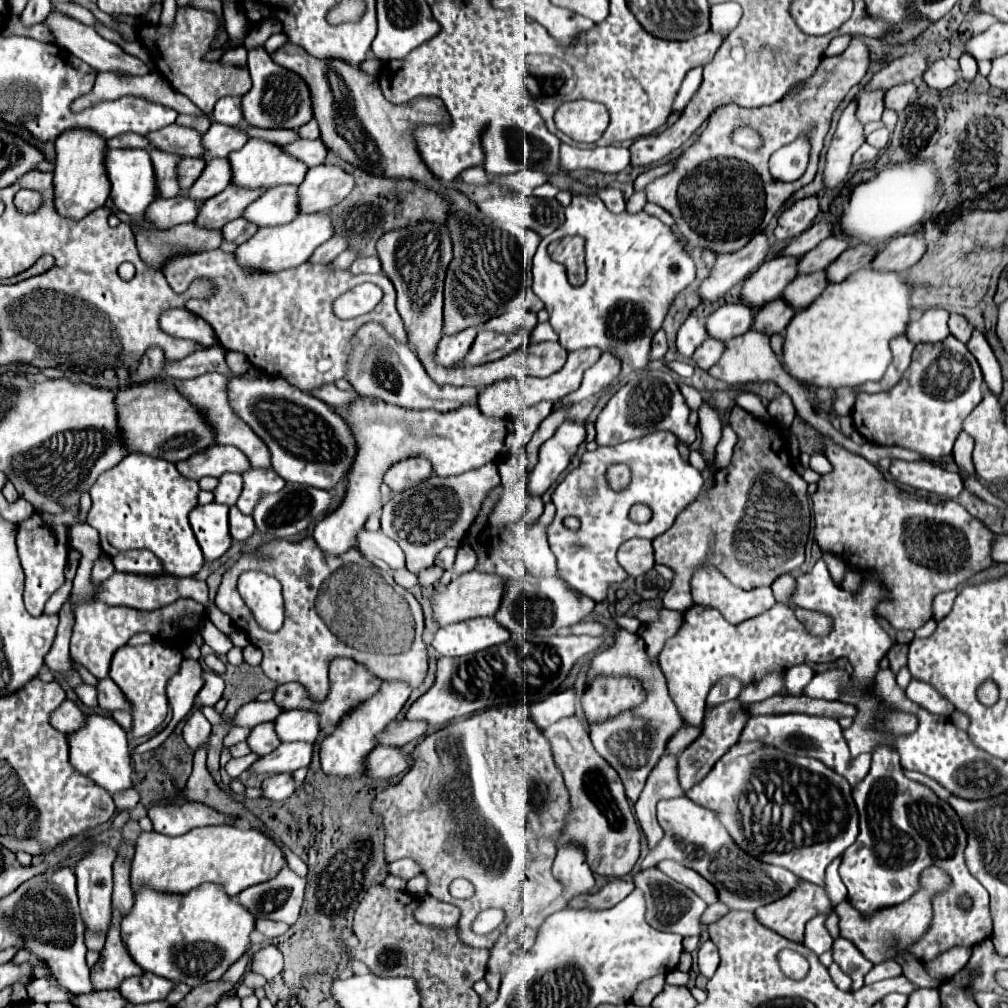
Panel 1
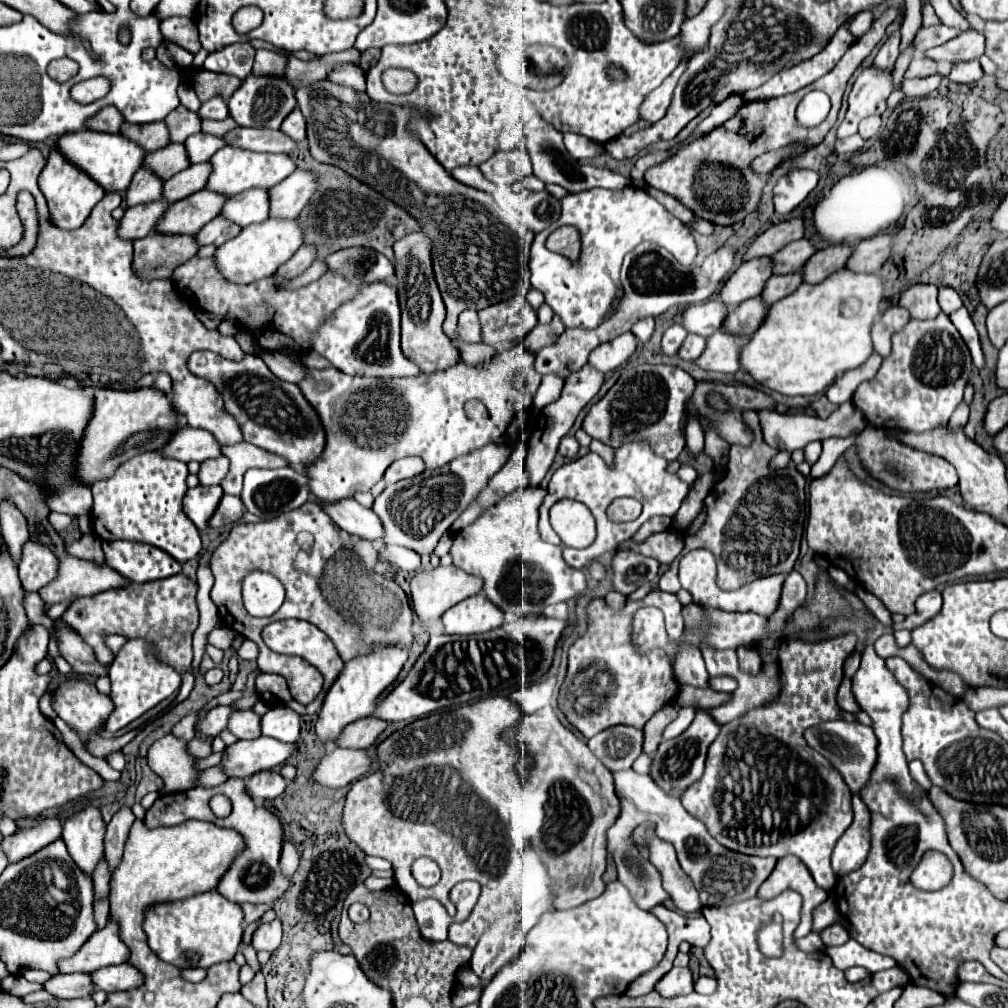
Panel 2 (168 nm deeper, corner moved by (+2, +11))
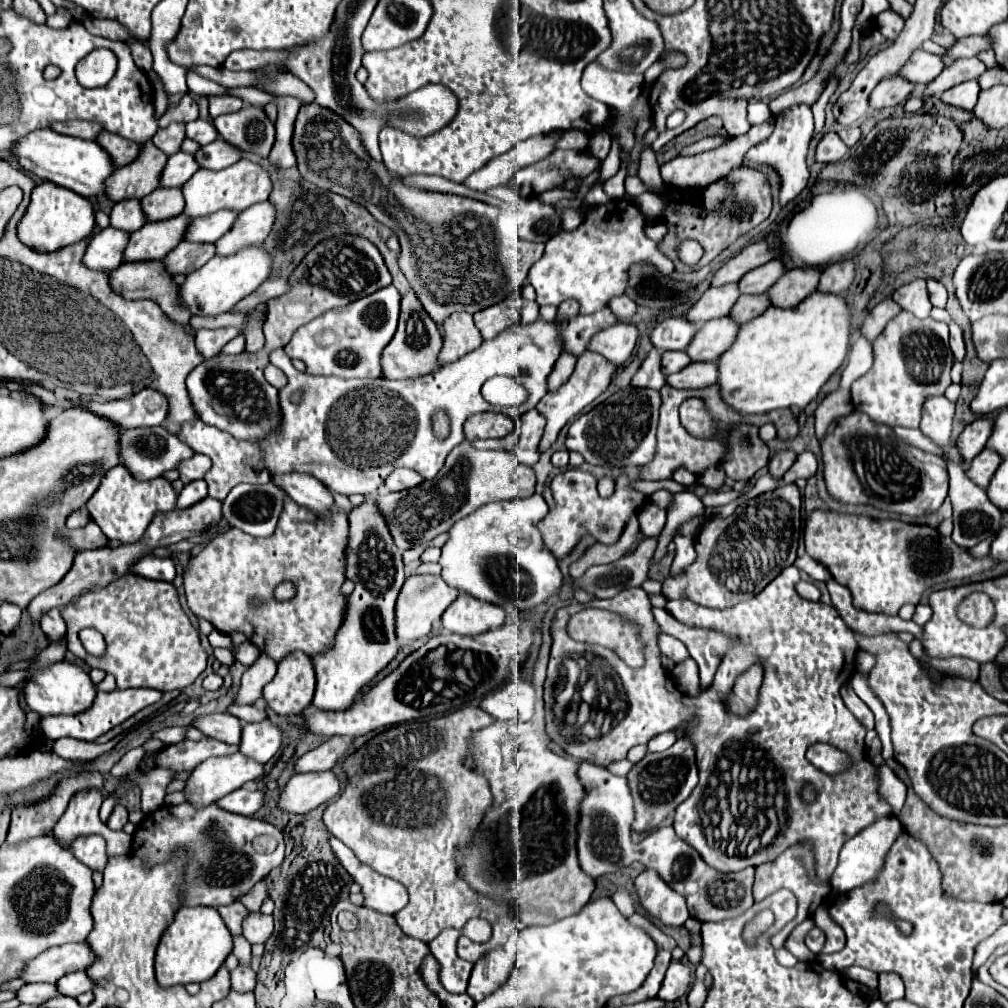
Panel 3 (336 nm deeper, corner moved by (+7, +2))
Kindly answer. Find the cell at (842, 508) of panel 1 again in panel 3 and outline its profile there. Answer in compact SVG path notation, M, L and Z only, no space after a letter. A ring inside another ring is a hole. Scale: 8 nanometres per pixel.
M820 509L806 519L804 543L806 553L850 589L856 609L884 615L898 615L902 605L918 605L926 591L984 573L1000 563L990 555L974 557L968 549L952 543L952 537L942 537L938 527Z

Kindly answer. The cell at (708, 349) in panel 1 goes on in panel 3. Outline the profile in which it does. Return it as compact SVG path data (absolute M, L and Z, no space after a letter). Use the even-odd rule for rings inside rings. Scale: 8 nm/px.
M664 351L662 353L662 373L664 375L672 375L690 363L692 359L688 359L686 351Z

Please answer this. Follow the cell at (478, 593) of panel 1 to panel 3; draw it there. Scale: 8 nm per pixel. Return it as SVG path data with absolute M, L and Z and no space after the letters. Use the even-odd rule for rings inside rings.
M412 575L406 579L398 601L396 601L396 635L398 641L410 639L422 639L430 633L432 623L442 617L442 613L454 603L458 597L458 589L444 583L440 575Z

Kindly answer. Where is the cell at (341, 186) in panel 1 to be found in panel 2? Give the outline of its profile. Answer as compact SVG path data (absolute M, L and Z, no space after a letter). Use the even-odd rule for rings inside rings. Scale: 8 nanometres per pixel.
M295 170L289 178L269 190L269 218L297 218L301 208L313 196L317 176L305 170Z

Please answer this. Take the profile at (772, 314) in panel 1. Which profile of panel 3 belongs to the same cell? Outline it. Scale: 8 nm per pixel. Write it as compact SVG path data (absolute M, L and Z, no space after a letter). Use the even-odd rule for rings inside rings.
M730 317L712 319L698 329L686 353L692 357L692 361L718 361L726 347L736 341L738 331L740 323Z

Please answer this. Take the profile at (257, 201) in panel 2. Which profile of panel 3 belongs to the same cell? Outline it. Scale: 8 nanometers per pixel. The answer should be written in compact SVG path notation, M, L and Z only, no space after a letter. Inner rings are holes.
M216 211L208 217L192 219L186 237L196 243L216 243L220 235L226 235L232 229L232 223L236 223L238 211Z

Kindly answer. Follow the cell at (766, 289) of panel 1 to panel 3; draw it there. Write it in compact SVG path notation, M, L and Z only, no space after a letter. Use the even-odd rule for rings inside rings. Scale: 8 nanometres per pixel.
M726 283L724 287L710 287L700 297L700 301L686 313L686 319L696 325L702 325L704 321L710 319L728 317L738 297L740 297L738 283Z

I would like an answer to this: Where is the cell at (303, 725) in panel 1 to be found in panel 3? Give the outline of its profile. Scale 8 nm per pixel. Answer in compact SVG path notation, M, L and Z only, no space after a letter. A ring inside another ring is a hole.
M272 721L246 723L242 729L240 751L260 763L268 763L282 747L282 731Z

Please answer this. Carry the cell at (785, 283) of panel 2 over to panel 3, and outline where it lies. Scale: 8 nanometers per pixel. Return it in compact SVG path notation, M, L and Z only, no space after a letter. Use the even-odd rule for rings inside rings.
M764 293L764 295L742 295L736 301L736 305L732 307L730 317L738 323L746 323L746 321L754 319L756 315L762 315L768 309L768 305L772 305L768 293Z

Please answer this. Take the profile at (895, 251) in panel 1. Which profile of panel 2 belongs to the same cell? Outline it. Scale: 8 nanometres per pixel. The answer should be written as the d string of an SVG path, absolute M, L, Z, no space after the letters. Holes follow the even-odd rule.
M877 234L869 240L859 242L853 248L845 268L853 270L853 272L873 274L885 262L885 258L889 256L889 250L891 250L891 234Z

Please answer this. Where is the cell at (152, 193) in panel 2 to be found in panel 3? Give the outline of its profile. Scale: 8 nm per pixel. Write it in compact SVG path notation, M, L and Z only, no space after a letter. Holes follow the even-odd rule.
M124 199L118 201L110 213L110 223L116 229L134 233L138 231L148 219L144 219L144 211L140 207L140 199Z

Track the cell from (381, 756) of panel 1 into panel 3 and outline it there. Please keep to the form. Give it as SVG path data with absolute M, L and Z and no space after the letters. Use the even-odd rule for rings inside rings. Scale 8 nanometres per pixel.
M334 771L296 773L282 789L280 807L290 813L308 813L340 793L340 779Z

